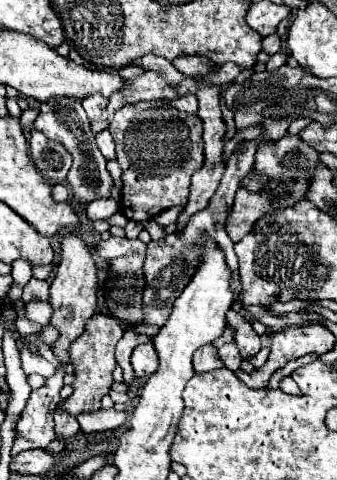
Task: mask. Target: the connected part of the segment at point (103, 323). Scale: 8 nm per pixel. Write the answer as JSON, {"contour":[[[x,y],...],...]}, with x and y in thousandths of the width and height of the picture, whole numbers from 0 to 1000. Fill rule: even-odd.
{"contour":[[[273,656],[255,673],[249,694],[208,719],[208,756],[220,760],[220,798],[214,798],[214,823],[184,831],[172,840],[178,856],[196,856],[214,869],[231,869],[243,860],[273,860],[297,852],[297,831],[320,819],[332,802],[332,773],[338,773],[338,723],[350,706],[362,702],[362,681],[350,669],[326,656]]]}

